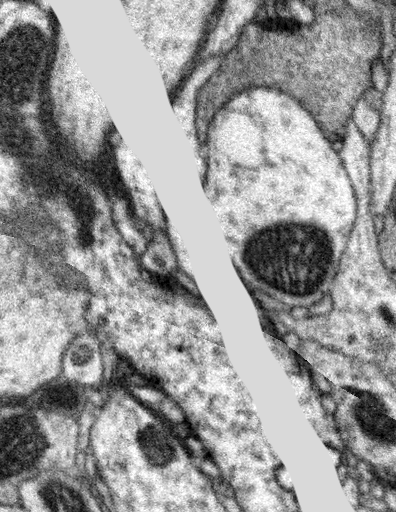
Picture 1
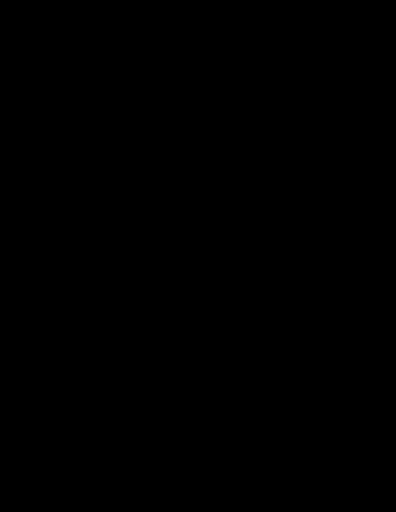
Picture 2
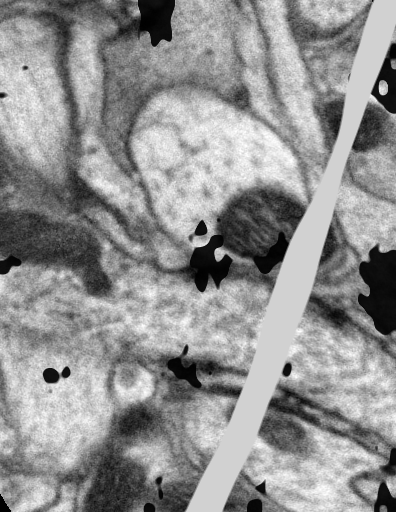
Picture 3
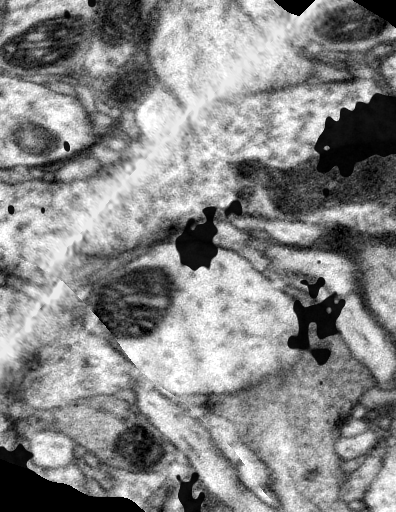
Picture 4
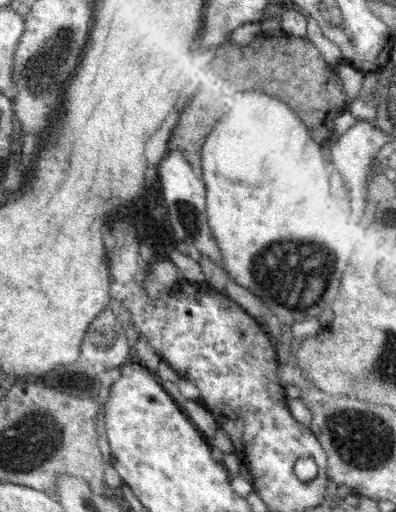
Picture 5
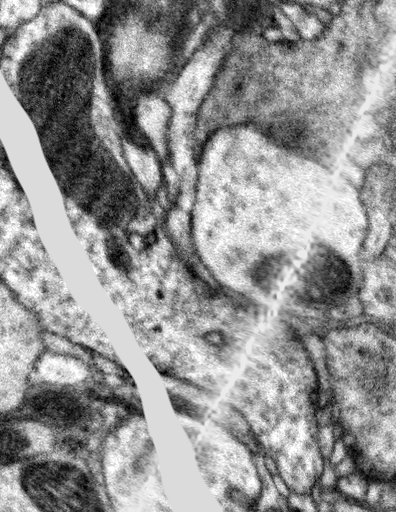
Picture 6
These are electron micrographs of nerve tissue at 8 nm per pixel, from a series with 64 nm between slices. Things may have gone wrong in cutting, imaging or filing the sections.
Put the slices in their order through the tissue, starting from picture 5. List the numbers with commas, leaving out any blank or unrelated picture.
5, 1, 3, 4, 6

